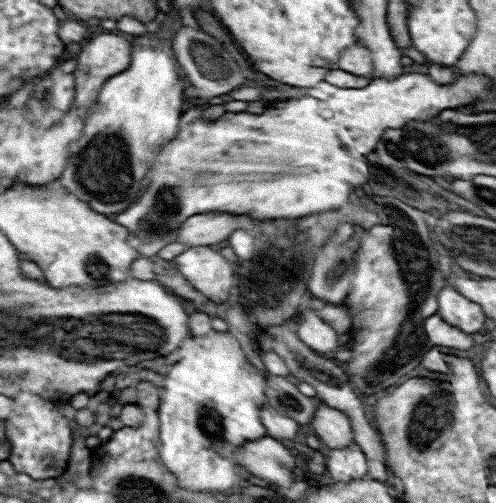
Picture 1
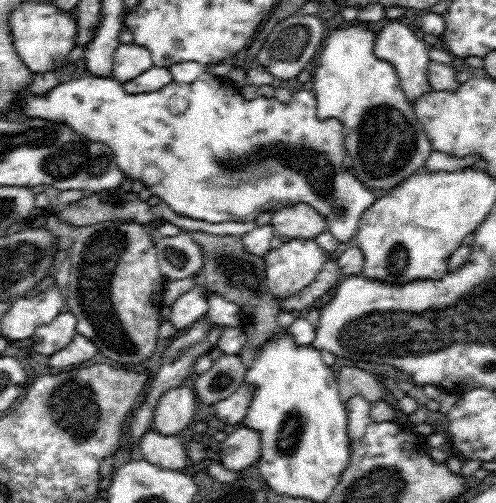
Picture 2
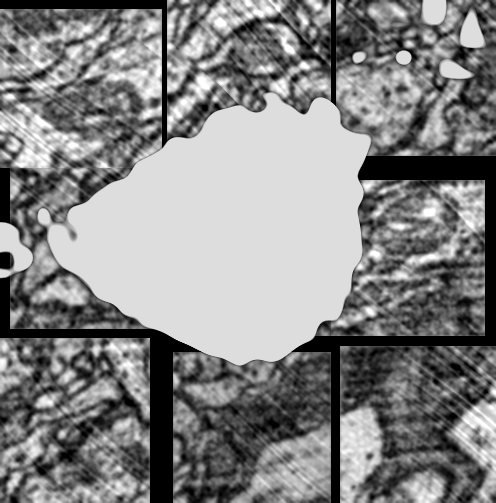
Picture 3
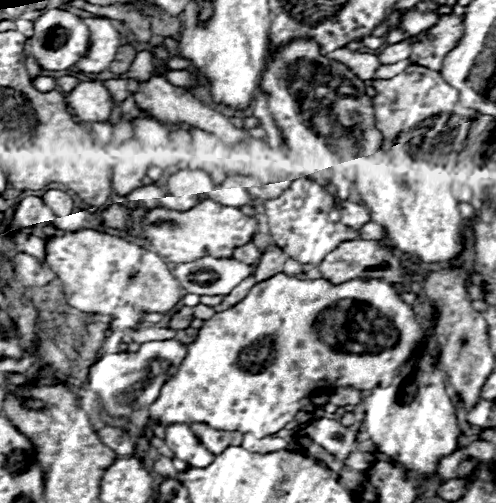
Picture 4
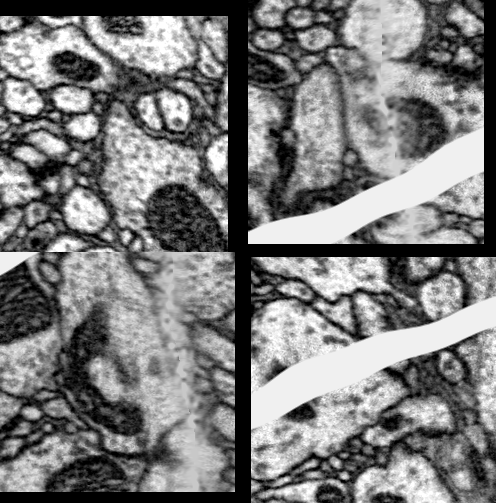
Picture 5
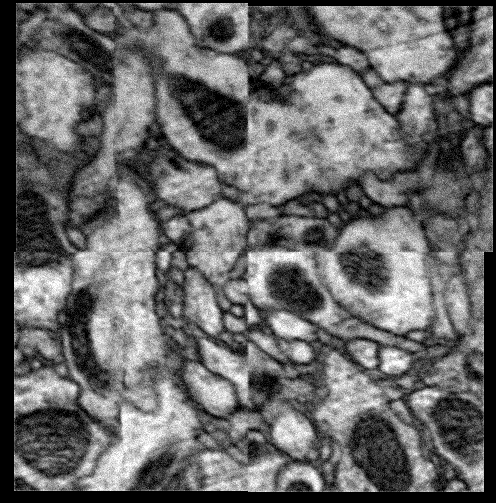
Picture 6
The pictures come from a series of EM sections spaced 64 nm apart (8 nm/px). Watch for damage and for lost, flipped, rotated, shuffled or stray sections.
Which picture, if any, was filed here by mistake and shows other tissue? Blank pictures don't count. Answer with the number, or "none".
3

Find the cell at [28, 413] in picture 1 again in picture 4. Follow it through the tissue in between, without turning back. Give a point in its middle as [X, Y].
[413, 22]

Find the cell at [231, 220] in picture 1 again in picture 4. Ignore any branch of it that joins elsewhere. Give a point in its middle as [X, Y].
[370, 258]

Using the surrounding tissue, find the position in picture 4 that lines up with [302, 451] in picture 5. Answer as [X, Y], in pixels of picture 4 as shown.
[240, 319]

